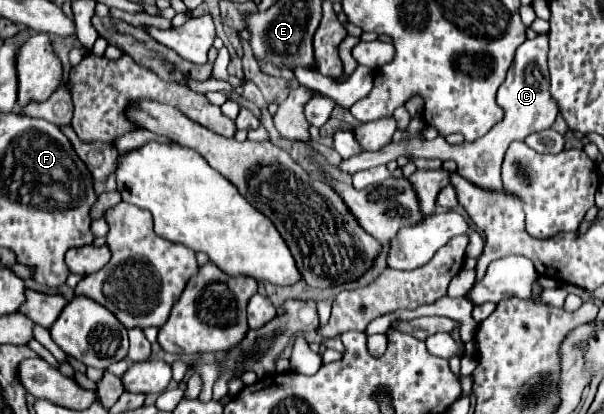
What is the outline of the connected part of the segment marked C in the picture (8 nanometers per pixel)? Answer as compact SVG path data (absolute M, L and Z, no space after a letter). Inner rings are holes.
M539 34L533 40L525 40L513 60L513 66L501 84L497 92L497 104L505 110L505 118L495 124L485 136L477 138L475 142L463 142L459 146L451 146L445 142L445 138L435 138L435 140L421 140L421 130L425 128L425 120L421 114L413 116L407 134L407 142L391 142L379 152L363 152L357 154L351 160L343 160L339 164L341 170L355 174L357 170L365 170L371 166L385 166L391 160L397 160L399 156L405 156L409 160L415 158L439 158L439 160L455 160L457 162L457 172L463 174L469 182L475 182L475 186L483 186L485 190L501 190L501 162L505 156L507 146L513 140L525 140L533 132L541 132L545 128L551 128L551 124L557 118L557 106L549 94L549 70L547 70L547 52L549 52L549 36Z

